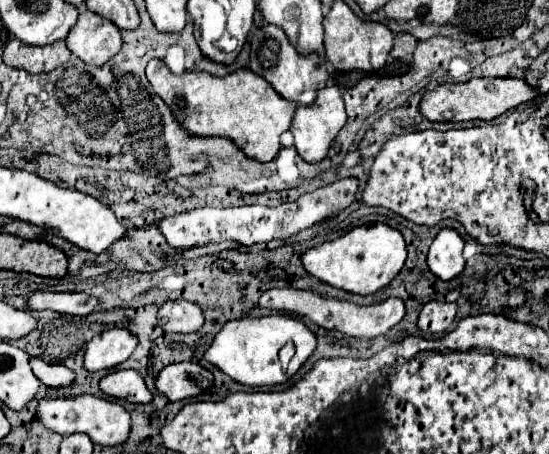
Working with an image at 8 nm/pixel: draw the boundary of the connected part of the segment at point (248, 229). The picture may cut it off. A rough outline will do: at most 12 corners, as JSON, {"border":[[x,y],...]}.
{"border":[[343,178],[275,208],[199,208],[165,218],[173,248],[287,238],[345,210]]}

